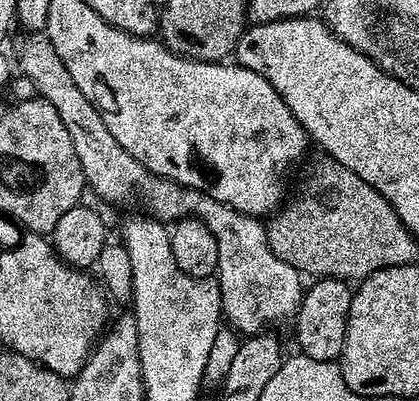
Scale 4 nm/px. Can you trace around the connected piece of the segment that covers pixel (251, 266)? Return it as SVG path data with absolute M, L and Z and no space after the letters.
M28 36L20 50L18 70L36 85L35 93L45 102L54 104L54 112L62 116L62 124L66 124L66 132L70 132L70 140L74 140L74 152L78 152L78 164L82 164L87 189L113 204L121 204L127 198L141 198L144 201L143 213L157 222L175 224L181 218L199 218L202 224L206 224L216 242L220 308L233 331L244 336L259 334L272 328L275 322L295 315L300 309L302 275L286 264L286 260L274 256L265 223L259 217L238 212L206 196L201 190L149 174L145 166L138 164L138 160L134 160L134 156L130 156L130 152L110 136L110 128L106 128L94 104L82 96L82 88L74 84L74 76L70 76L66 64L62 64L62 56L54 52L54 44L50 44L47 37Z

